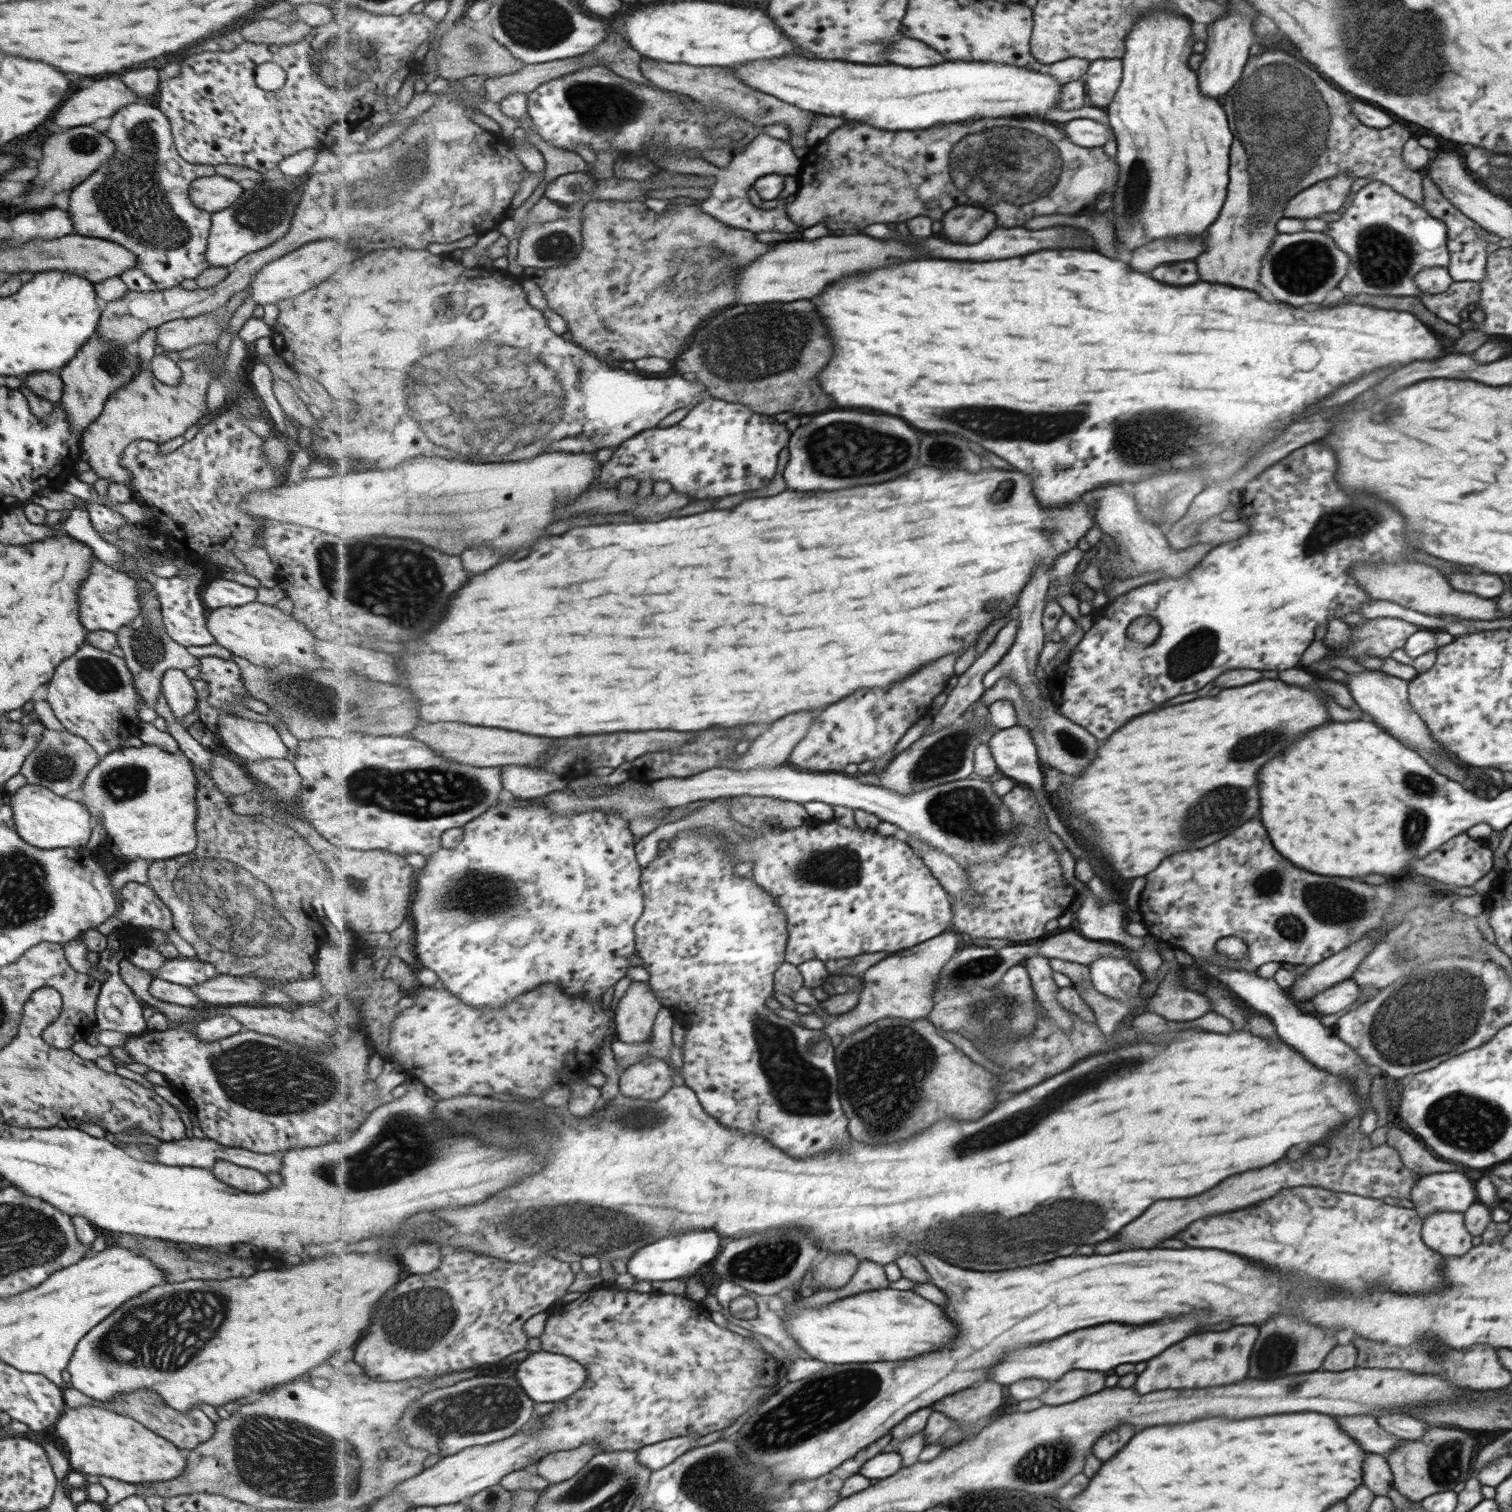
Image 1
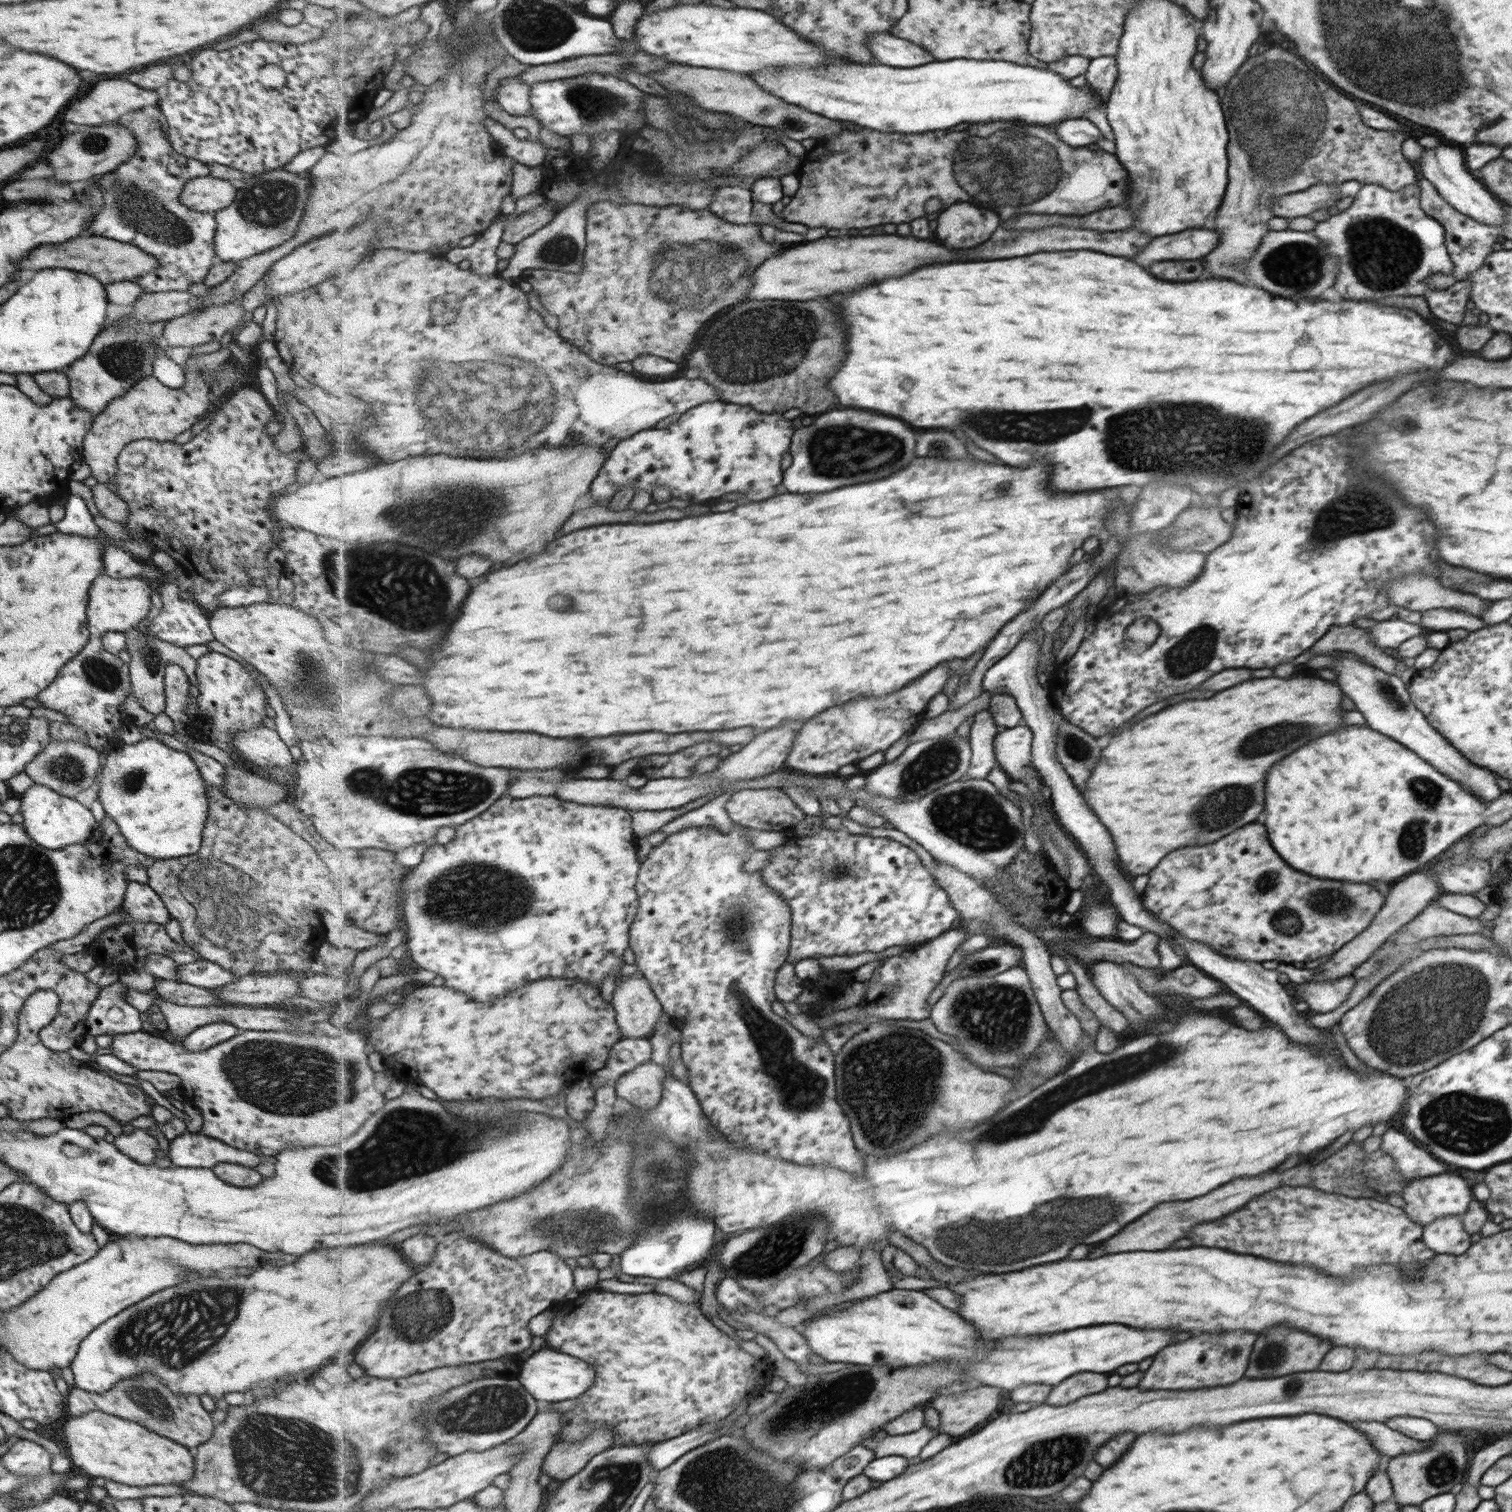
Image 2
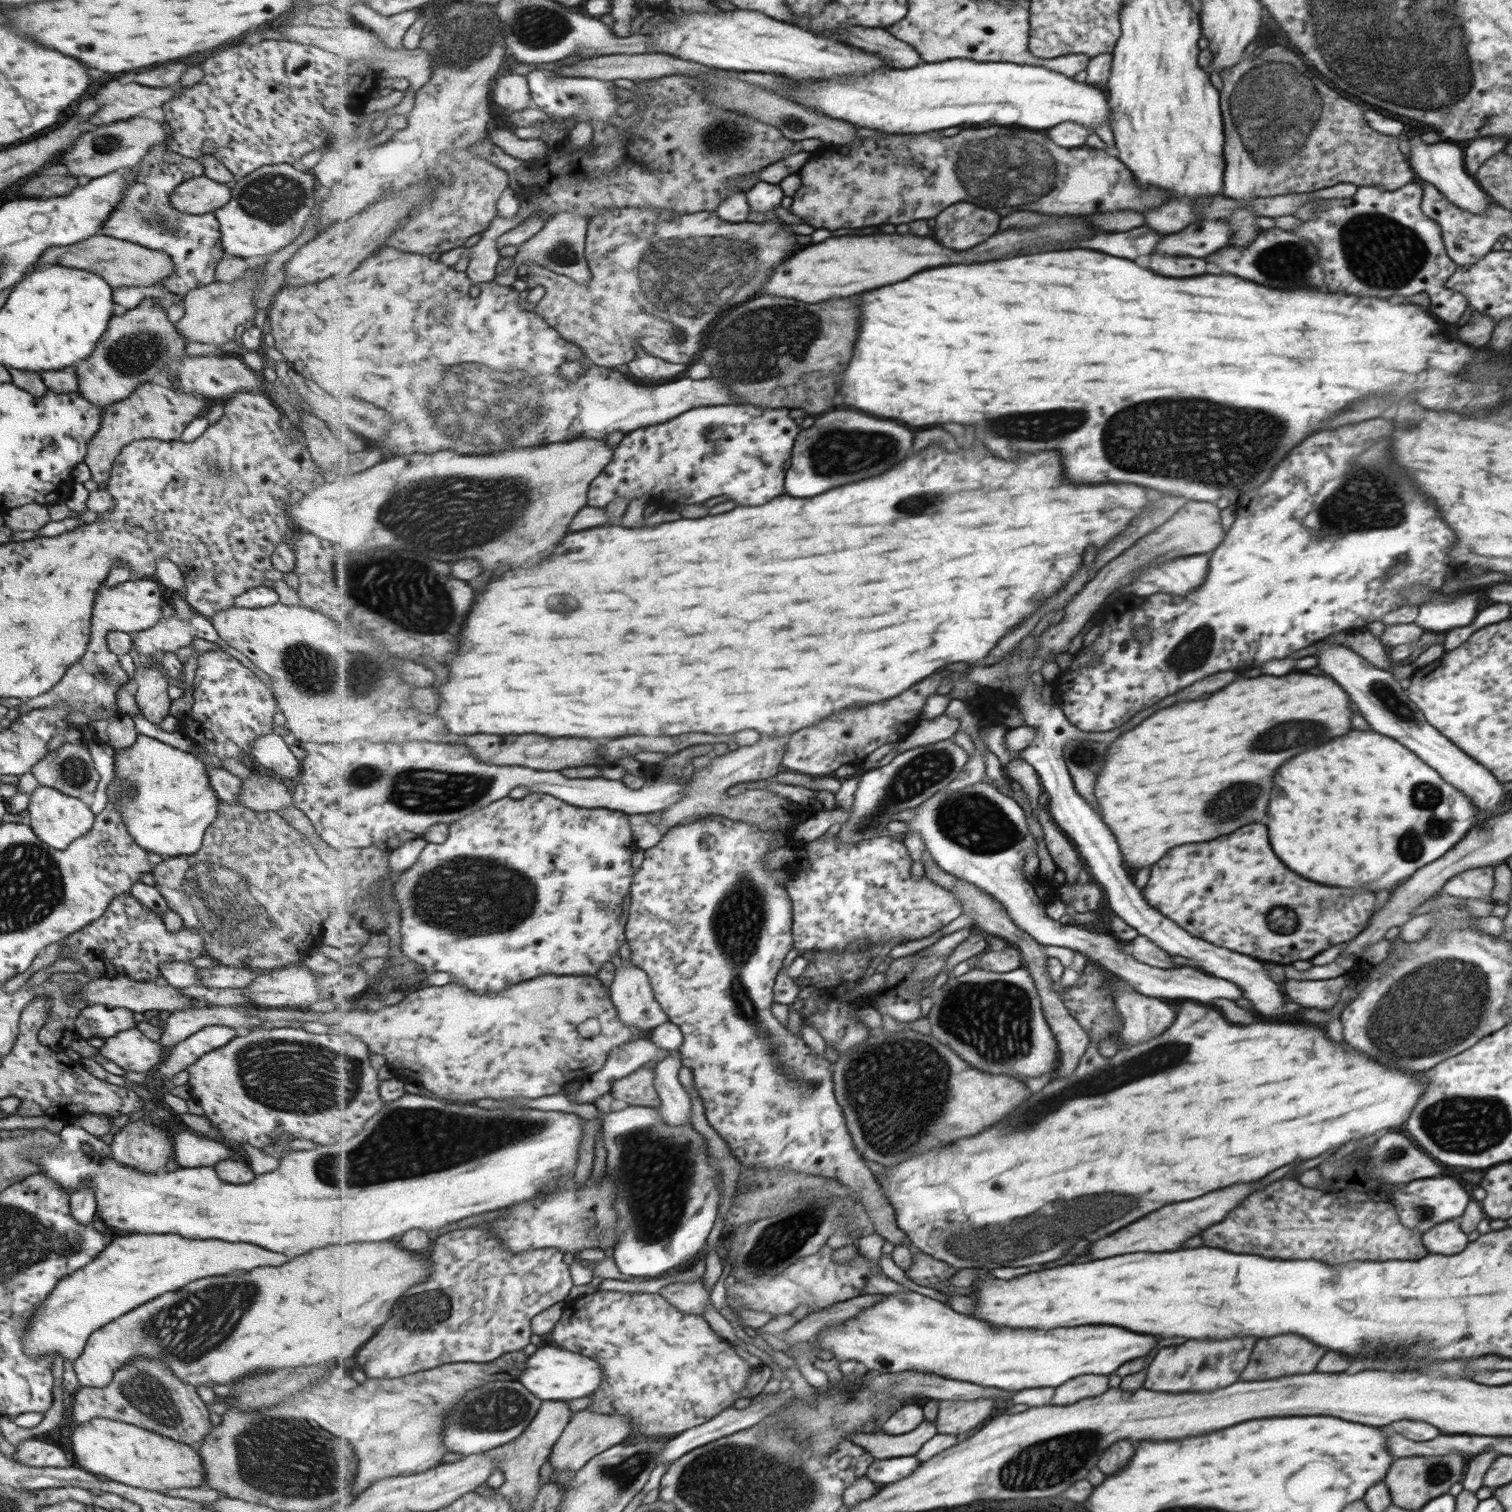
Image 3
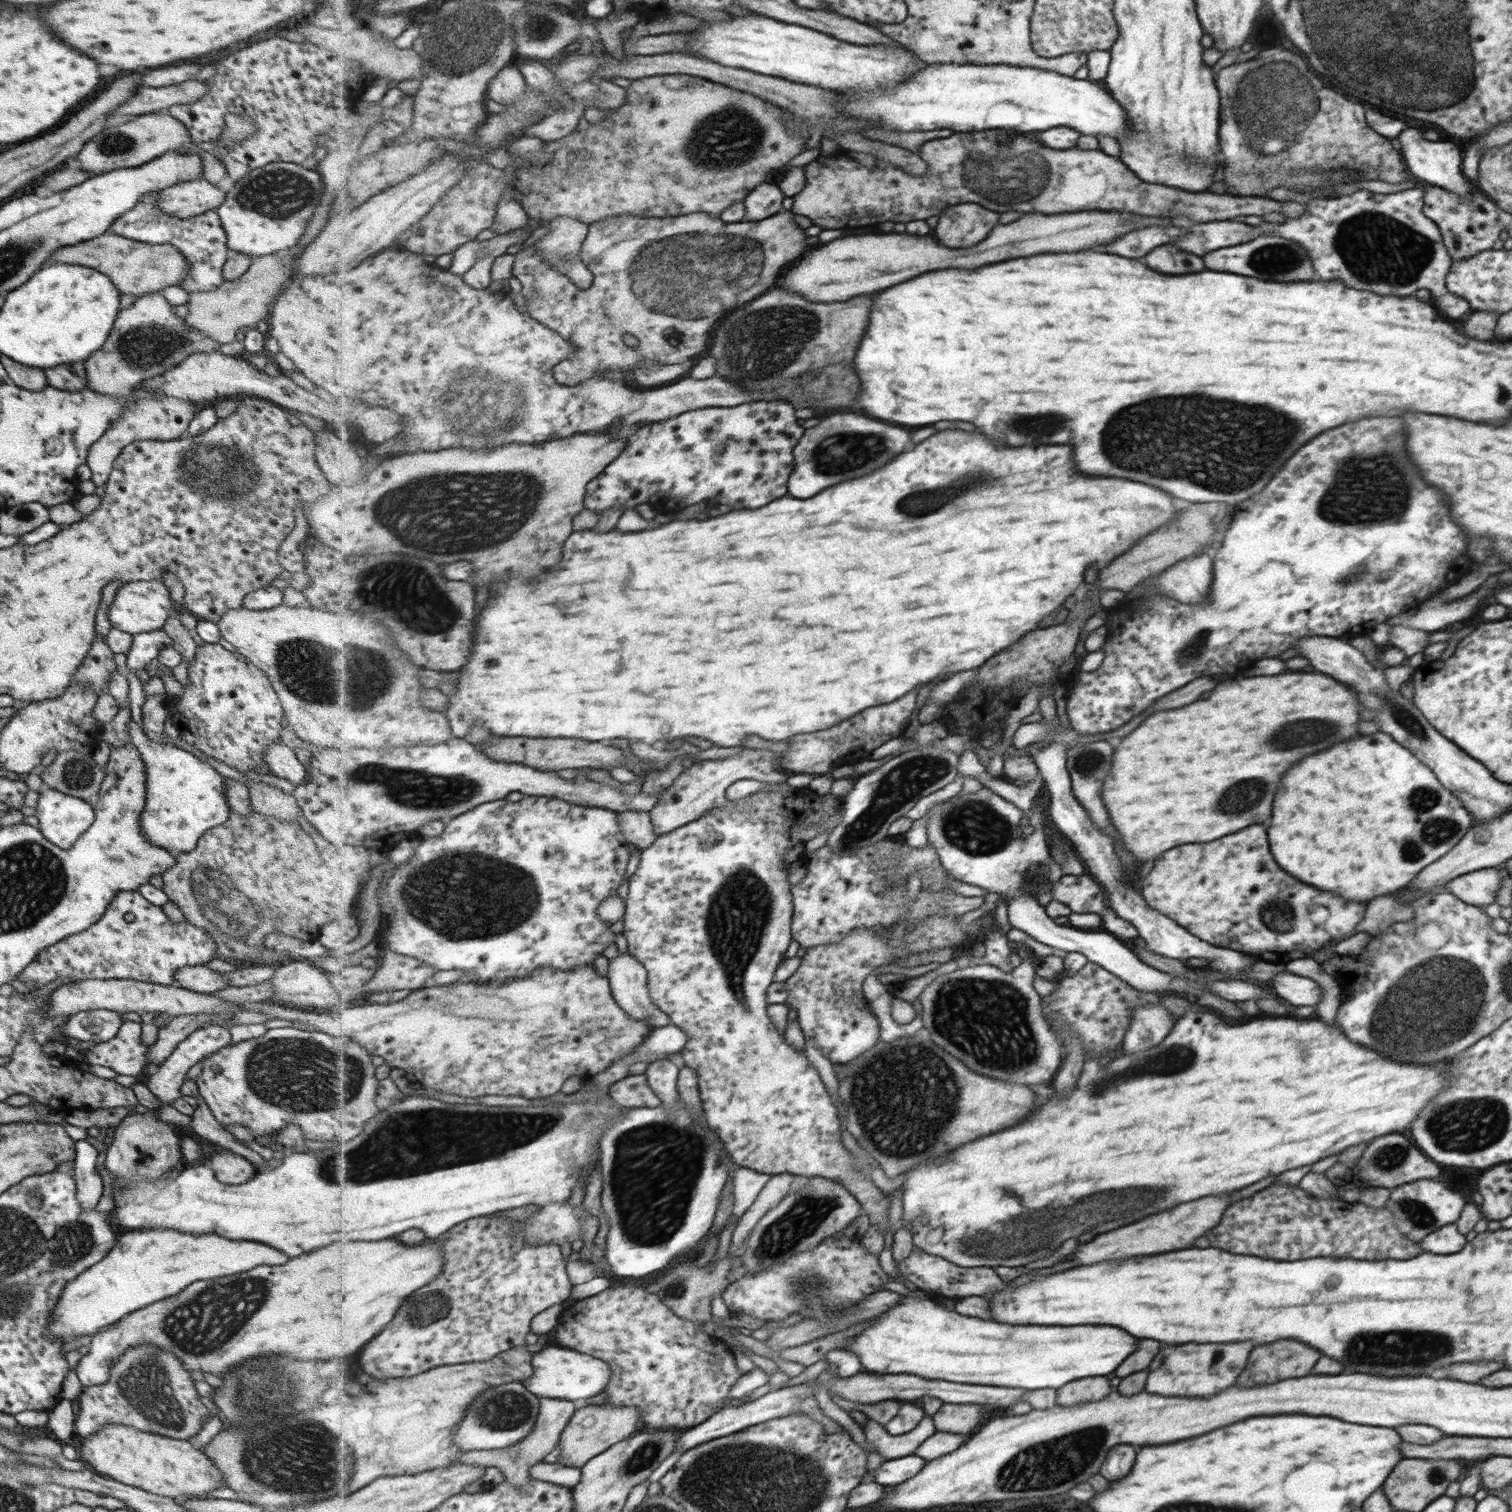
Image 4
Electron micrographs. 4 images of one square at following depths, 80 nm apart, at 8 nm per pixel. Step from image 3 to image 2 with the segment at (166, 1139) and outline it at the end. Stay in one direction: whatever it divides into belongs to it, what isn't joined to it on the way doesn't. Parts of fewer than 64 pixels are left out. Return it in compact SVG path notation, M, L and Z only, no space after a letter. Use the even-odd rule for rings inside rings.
M128 1128L115 1138L114 1146L140 1164L154 1165L158 1140L156 1134L146 1129Z

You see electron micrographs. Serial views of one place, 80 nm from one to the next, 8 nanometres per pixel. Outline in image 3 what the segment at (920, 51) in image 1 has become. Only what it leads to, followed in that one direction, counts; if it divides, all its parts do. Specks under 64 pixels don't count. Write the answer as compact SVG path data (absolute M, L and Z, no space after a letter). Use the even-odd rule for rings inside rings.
M862 27L850 28L850 32L846 32L846 40L854 46L860 46L868 52L876 52L876 54L888 58L894 68L896 66L912 68L922 62L922 56L916 52L915 46L898 40L894 34L890 34L888 30L882 30L882 28L878 28L878 30Z

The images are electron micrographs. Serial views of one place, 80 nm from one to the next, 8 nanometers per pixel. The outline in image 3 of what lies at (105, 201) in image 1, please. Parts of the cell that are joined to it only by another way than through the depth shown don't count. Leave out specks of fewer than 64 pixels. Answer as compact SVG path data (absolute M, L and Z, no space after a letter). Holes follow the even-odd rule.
M155 144L146 157L134 166L133 171L140 171L142 175L135 176L135 184L129 184L125 192L126 200L119 202L116 212L112 212L110 220L98 232L98 235L113 236L154 251L166 252L174 261L175 269L173 274L155 285L182 296L197 286L214 283L216 267L226 257L221 245L220 225L214 212L186 214L175 210L169 201L174 188L185 180L199 177L203 170L201 160L180 156L164 144Z

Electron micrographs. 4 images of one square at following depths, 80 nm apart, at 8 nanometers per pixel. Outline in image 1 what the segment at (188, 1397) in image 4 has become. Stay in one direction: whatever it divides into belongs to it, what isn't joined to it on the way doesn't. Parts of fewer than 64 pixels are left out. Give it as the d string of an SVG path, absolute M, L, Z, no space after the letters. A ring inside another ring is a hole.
M65 1388L61 1392L61 1398L64 1398L65 1406L69 1406L70 1408L92 1404L94 1406L101 1406L122 1416L133 1418L146 1428L152 1430L152 1432L158 1433L158 1436L167 1438L179 1449L187 1448L188 1450L194 1450L198 1445L206 1442L215 1431L215 1422L199 1406L181 1413L180 1411L175 1411L168 1403L161 1401L160 1396L156 1392L150 1392L150 1390L138 1389L138 1392L114 1396L114 1399L110 1399L109 1402L102 1403L96 1400L89 1400L82 1392L78 1392L74 1388Z

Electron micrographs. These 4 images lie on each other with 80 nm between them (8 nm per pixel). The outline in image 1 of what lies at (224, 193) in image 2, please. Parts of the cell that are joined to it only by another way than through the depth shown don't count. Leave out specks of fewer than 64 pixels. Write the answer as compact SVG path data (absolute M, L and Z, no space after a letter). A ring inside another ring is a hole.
M214 174L194 180L189 188L189 199L196 208L220 212L236 202L243 190L238 181Z

